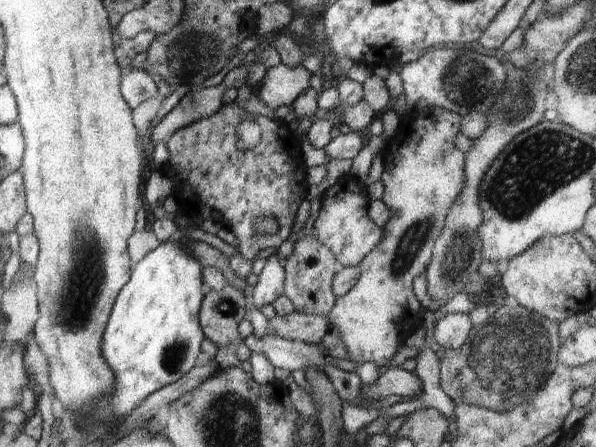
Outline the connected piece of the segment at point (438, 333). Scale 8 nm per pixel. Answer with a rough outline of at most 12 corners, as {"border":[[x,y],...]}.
{"border":[[466,313],[436,322],[436,347],[458,350],[472,330]]}

